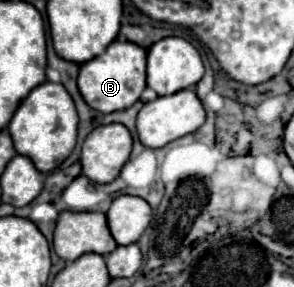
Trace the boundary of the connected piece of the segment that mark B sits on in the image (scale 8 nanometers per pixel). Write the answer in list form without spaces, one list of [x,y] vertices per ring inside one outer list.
[[[116,38],[98,58],[80,66],[78,88],[86,104],[104,114],[130,108],[146,88],[146,50],[134,42]]]

